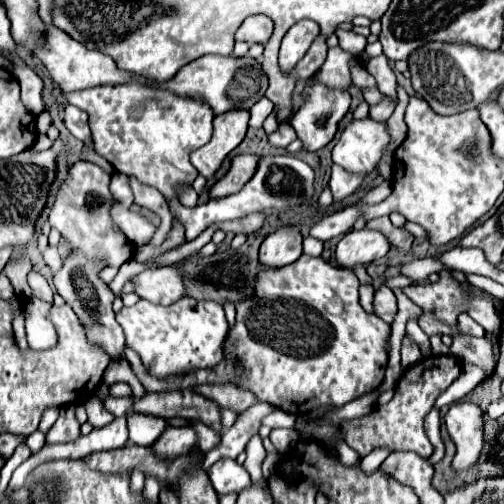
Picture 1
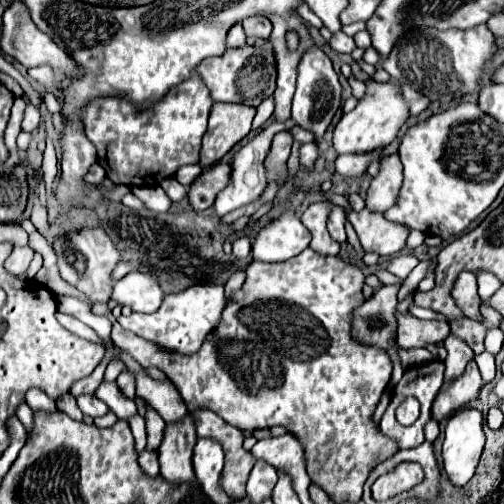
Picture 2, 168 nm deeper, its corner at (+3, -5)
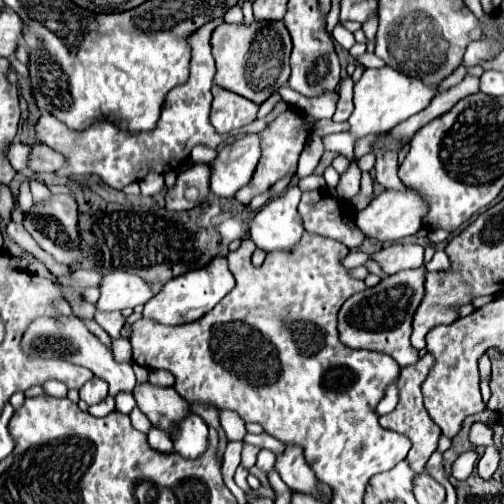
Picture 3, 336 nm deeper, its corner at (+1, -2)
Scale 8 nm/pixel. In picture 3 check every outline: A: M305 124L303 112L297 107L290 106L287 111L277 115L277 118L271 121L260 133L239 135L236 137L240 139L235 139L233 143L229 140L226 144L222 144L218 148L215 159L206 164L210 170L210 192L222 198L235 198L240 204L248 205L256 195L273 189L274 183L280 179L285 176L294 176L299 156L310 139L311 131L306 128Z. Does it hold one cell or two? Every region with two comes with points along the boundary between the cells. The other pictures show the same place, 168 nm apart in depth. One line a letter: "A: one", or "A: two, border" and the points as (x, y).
A: two, border (256, 134), (260, 148), (256, 167), (250, 178), (234, 197)

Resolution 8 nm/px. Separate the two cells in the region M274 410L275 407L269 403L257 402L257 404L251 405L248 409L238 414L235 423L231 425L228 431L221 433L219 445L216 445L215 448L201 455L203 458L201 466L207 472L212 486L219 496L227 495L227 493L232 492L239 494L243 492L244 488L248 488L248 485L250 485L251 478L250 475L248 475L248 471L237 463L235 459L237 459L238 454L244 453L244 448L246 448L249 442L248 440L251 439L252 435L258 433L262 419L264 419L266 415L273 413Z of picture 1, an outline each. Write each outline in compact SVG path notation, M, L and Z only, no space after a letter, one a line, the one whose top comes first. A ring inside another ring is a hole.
M257 402L238 414L231 428L221 433L219 445L201 455L203 458L202 468L206 471L218 460L237 459L238 454L244 453L244 448L252 435L258 433L262 419L273 413L274 410L275 407L269 403Z
M235 459L218 460L206 472L219 496L232 492L239 494L251 483L248 471Z

